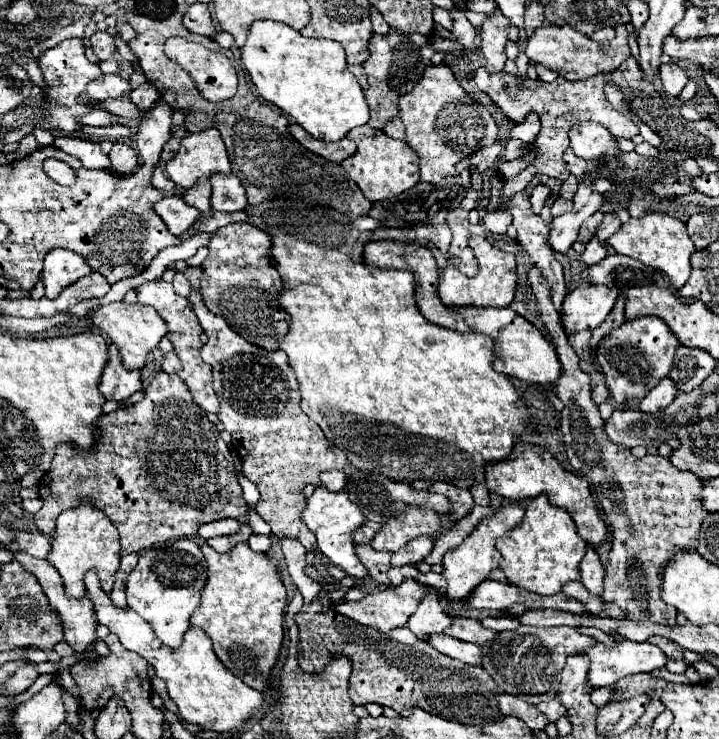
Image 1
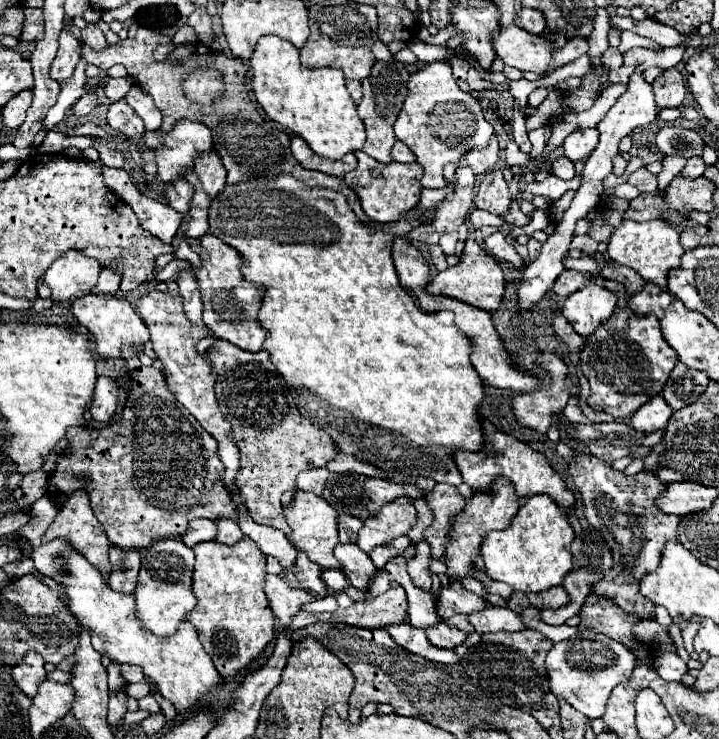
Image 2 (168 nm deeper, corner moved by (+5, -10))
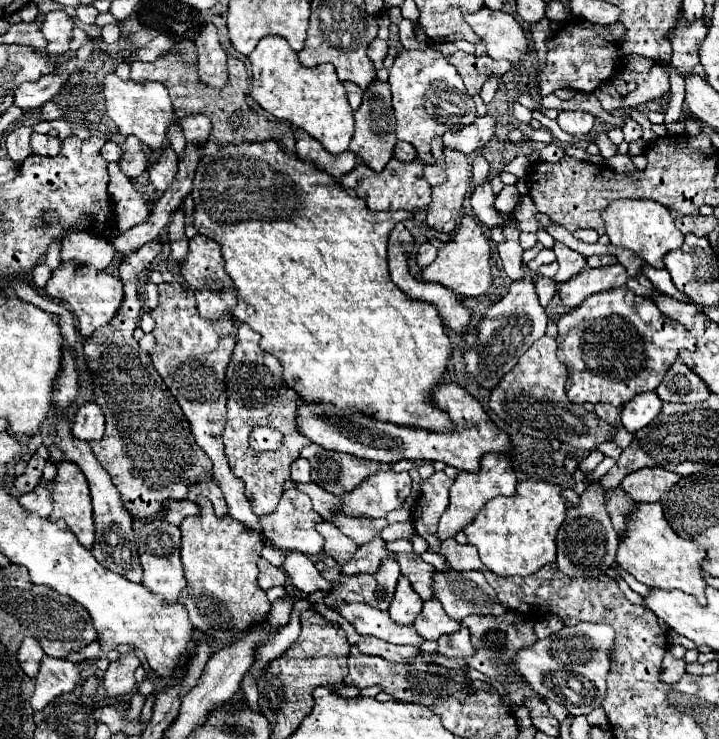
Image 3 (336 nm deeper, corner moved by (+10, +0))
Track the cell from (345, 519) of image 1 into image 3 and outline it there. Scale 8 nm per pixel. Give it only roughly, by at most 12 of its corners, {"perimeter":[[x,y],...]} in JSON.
{"perimeter":[[286,489],[276,511],[260,517],[276,549],[318,555],[322,517],[310,497]]}

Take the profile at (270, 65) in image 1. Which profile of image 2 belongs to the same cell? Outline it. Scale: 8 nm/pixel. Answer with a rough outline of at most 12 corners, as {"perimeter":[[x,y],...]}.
{"perimeter":[[257,41],[251,89],[317,155],[363,149],[341,69],[307,69],[293,43]]}

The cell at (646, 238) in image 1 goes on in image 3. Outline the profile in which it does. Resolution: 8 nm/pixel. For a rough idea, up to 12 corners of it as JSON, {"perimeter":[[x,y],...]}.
{"perimeter":[[618,199],[602,213],[614,247],[664,269],[684,235],[656,201]]}

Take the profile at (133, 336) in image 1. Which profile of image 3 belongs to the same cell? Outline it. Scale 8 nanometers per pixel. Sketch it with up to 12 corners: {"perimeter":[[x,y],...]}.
{"perimeter":[[58,265],[48,297],[68,301],[82,337],[106,327],[124,303],[122,281]]}

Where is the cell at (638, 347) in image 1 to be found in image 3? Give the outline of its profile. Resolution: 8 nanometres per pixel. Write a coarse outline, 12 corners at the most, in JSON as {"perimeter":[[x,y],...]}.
{"perimeter":[[616,287],[558,319],[572,403],[654,391],[694,337]]}

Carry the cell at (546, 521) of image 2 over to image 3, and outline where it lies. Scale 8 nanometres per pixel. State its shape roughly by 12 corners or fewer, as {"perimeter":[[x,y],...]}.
{"perimeter":[[520,481],[464,529],[500,577],[556,561],[566,499]]}

